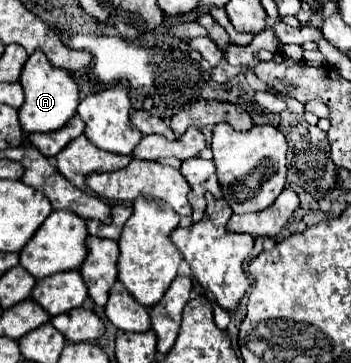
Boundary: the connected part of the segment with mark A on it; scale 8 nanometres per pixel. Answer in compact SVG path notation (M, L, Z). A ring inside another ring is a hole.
M36 50L28 60L20 76L20 84L24 88L24 104L18 108L20 126L24 132L52 132L62 128L74 114L78 106L78 86L70 72L62 68L54 68L48 58Z

